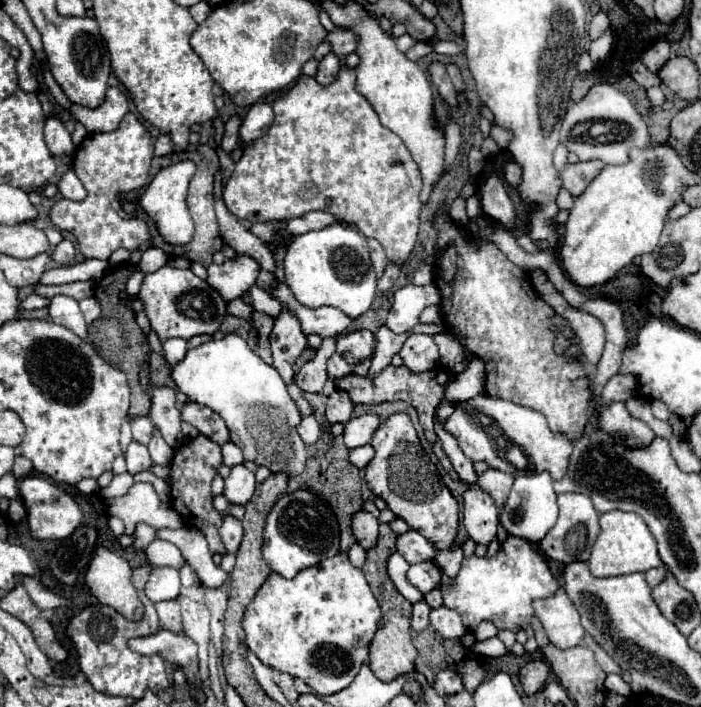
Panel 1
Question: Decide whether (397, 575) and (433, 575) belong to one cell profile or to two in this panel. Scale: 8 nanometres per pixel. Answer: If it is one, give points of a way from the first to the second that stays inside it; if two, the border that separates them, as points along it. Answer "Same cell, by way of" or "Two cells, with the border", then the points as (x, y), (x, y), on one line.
Two cells, with the border (410, 565), (409, 571), (407, 572), (407, 580), (411, 582), (411, 584), (415, 586), (415, 588), (418, 588), (420, 590), (421, 596)

